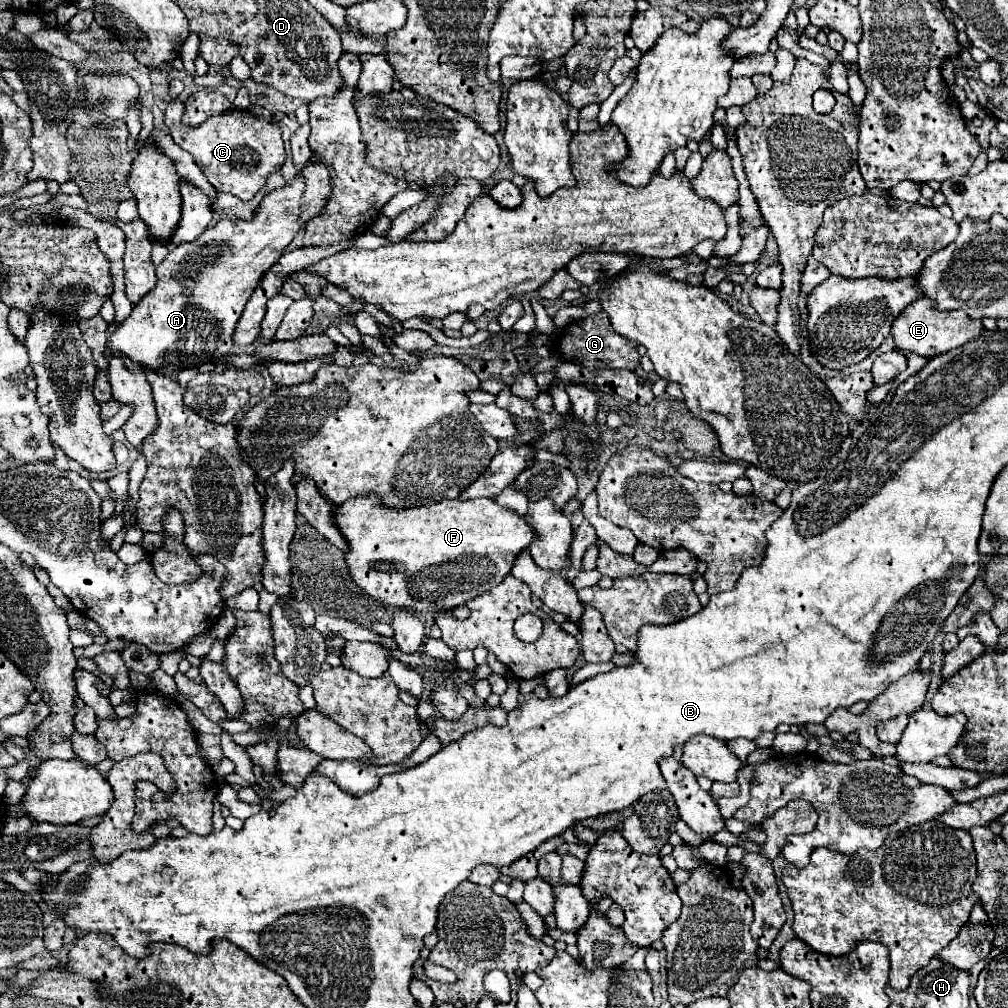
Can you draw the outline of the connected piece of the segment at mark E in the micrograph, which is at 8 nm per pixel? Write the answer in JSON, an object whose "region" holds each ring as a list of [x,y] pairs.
{"region":[[[916,300],[900,312],[900,316],[892,324],[892,336],[898,348],[904,352],[916,352],[920,356],[932,358],[938,354],[944,354],[952,348],[958,348],[960,344],[966,344],[968,340],[980,336],[982,322],[970,318],[966,312],[960,310],[948,310],[948,312],[936,312],[934,308],[928,308],[928,300]]]}

